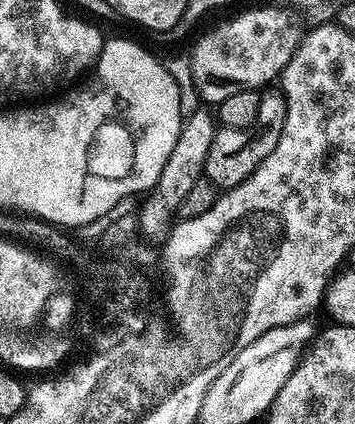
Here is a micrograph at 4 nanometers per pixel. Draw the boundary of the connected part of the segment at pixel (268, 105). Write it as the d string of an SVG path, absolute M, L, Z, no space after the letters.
M278 88L263 89L261 96L260 112L256 112L256 120L248 128L224 126L214 131L212 148L208 148L204 176L212 185L218 187L219 191L231 190L248 180L248 176L252 176L252 172L256 172L256 168L260 168L260 164L264 164L264 160L272 156L272 148L280 144L280 132L284 132L286 123L286 98Z

